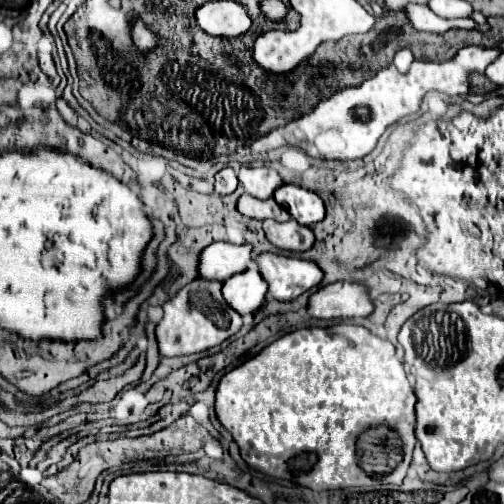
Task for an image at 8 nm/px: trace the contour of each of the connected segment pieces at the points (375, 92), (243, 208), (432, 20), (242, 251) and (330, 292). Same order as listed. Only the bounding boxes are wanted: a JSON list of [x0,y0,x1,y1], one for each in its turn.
[[252,47,500,159],[238,193,290,221],[404,3,476,35],[200,241,252,281],[308,281,374,319]]

